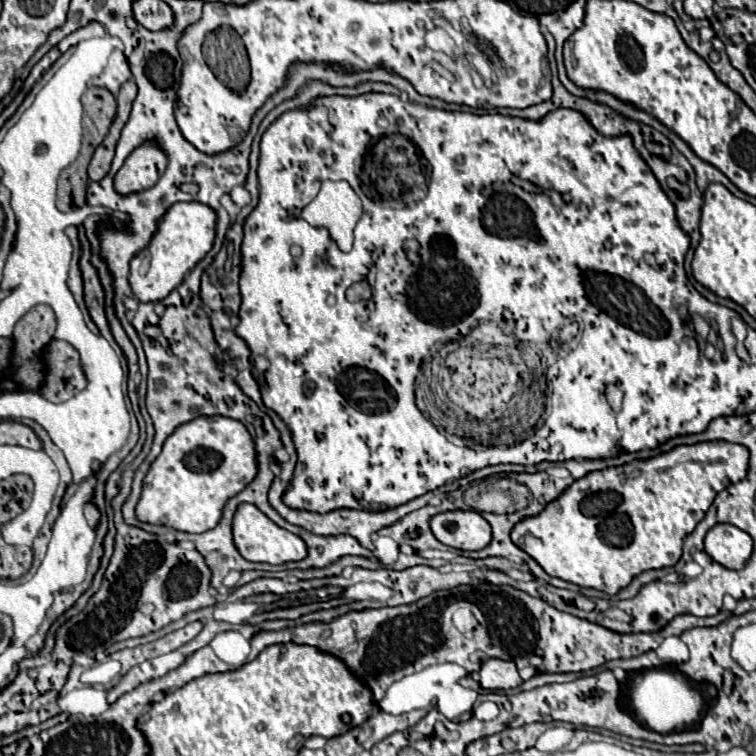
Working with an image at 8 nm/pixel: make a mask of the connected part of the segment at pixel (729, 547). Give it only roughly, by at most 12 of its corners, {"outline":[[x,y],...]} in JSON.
{"outline":[[731,524],[705,536],[705,552],[721,566],[741,570],[753,540]]}

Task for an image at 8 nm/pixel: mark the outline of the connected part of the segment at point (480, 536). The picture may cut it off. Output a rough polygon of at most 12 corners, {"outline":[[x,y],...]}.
{"outline":[[473,510],[441,512],[431,530],[441,544],[467,552],[493,538]]}

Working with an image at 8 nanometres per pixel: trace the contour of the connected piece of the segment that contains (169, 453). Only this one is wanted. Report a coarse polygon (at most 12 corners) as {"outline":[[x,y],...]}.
{"outline":[[233,418],[181,424],[145,476],[141,522],[201,534],[255,476]]}

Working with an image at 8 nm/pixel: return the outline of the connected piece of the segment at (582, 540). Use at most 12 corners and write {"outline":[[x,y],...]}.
{"outline":[[731,442],[575,480],[511,530],[555,578],[609,596],[675,566]]}

